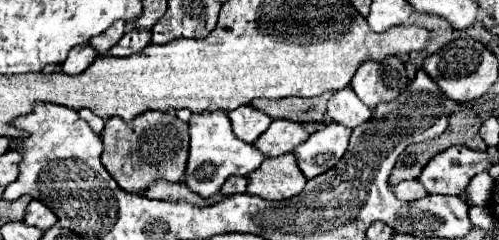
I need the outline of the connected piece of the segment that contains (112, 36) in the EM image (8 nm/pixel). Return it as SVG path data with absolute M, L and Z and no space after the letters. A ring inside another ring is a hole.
M114 21L114 25L110 25L110 29L106 29L106 33L100 33L98 37L92 37L90 45L94 47L94 51L98 55L104 55L104 53L110 51L110 47L114 47L120 41L124 31L126 31L126 23L124 21Z

